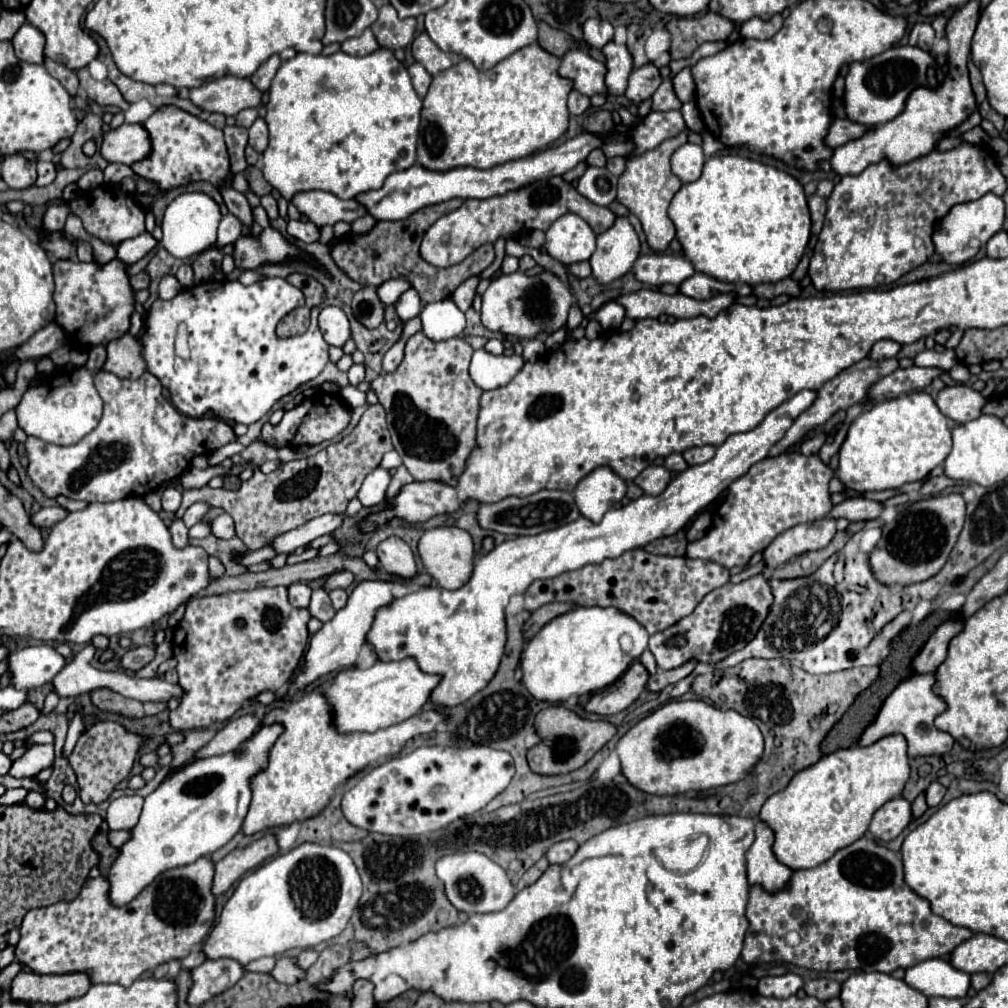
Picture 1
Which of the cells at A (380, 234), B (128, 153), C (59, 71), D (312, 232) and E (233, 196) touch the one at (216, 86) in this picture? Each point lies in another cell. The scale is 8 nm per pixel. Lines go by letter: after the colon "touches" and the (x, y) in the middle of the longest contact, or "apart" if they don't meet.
A: apart
B: apart
C: apart
D: apart
E: apart

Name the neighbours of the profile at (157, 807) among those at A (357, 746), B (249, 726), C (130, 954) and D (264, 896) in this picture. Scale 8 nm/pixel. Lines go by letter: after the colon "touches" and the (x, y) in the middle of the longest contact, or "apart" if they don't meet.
A: touches (262, 769)
B: touches (233, 750)
C: touches (150, 883)
D: apart

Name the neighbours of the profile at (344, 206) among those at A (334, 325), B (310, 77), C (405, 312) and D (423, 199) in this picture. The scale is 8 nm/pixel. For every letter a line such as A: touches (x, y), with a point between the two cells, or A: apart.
A: apart
B: touches (323, 191)
C: apart
D: touches (361, 204)

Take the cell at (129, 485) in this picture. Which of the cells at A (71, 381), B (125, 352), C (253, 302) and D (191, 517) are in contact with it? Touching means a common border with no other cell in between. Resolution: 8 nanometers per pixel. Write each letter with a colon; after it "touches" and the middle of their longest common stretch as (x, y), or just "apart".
A: touches (88, 433)
B: touches (123, 378)
C: touches (196, 417)
D: apart

